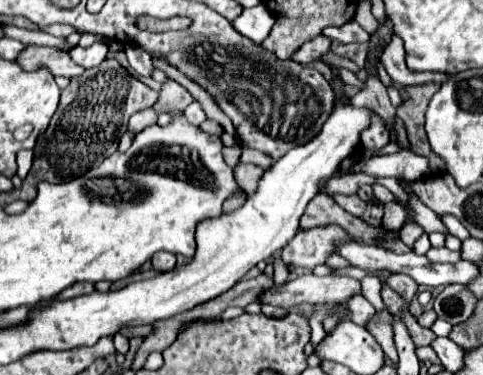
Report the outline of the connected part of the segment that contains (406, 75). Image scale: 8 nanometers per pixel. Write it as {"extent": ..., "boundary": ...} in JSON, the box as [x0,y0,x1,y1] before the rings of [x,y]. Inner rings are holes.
{"extent":[381,36,449,86],"boundary":[[[393,36],[391,42],[387,44],[387,48],[381,54],[381,62],[387,70],[387,74],[393,78],[393,82],[401,84],[401,86],[413,86],[413,84],[443,84],[445,80],[449,80],[449,76],[445,76],[443,72],[413,72],[409,70],[409,66],[405,64],[405,50],[403,50],[403,42],[399,36]]]}

